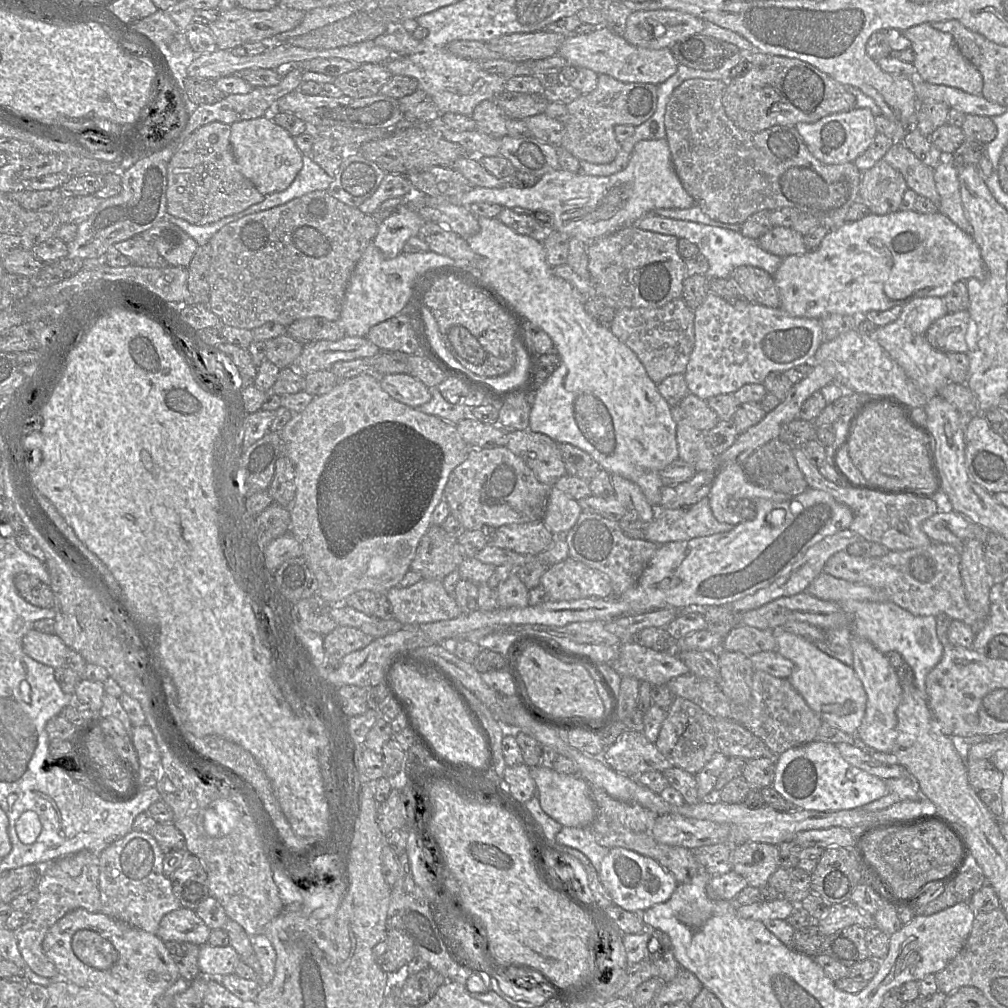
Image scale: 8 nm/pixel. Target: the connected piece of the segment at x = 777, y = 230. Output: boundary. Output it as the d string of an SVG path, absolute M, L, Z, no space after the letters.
M773 227L758 240L759 246L768 253L785 258L808 252L804 236L792 227Z

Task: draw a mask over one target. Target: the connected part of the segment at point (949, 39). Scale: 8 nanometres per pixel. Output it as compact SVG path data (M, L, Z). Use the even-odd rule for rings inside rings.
M930 23L912 26L902 32L911 42L911 48L915 53L913 65L919 78L931 84L958 88L972 95L982 95L981 73L962 55L951 34L933 28Z

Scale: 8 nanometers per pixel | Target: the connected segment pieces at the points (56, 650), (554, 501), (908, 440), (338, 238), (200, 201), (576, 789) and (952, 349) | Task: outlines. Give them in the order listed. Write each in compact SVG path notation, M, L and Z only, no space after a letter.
M30 629L22 638L24 652L37 662L54 669L66 666L67 649L61 638Z
M552 487L547 497L543 522L555 536L563 536L574 526L581 512L577 500Z
M877 402L861 407L850 435L848 455L867 483L921 493L935 488L925 437L911 426L904 411L890 403Z
M313 191L286 204L240 218L224 226L209 241L212 256L209 271L210 299L207 307L220 318L223 325L248 330L253 330L265 323L278 323L287 327L296 320L310 317L338 320L349 278L366 247L376 236L378 227L379 222L375 217L344 204L329 195L327 191Z
M211 122L193 132L172 156L167 166L167 214L186 220L194 225L207 225L225 217L240 213L264 200L253 183L241 172L235 160L228 124Z
M541 765L530 769L542 810L563 827L589 827L596 818L591 786L579 775L566 775Z
M968 310L947 313L934 321L926 331L926 339L943 353L967 353L966 333L970 315Z

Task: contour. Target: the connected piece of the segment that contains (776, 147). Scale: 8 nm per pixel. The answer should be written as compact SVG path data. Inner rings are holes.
M694 78L685 80L671 94L664 114L664 125L666 131L666 140L671 153L671 160L683 188L694 199L695 204L709 218L728 224L742 225L751 215L762 211L775 211L782 208L794 208L802 213L810 214L815 217L821 227L829 231L840 228L847 223L845 218L850 206L859 200L859 189L862 172L856 167L854 162L844 164L828 165L815 158L805 144L795 126L773 126L761 132L749 132L737 127L726 115L722 105L722 97L726 89L726 82L721 80L709 80Z

